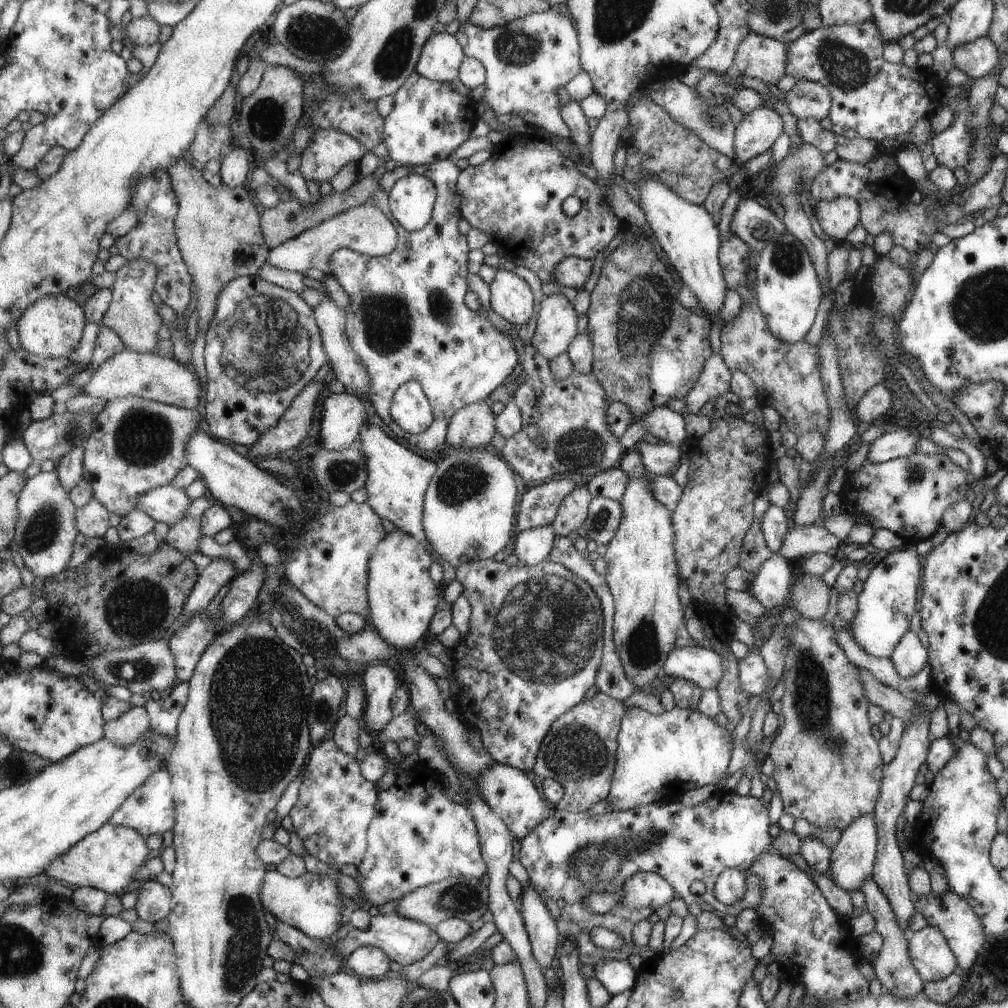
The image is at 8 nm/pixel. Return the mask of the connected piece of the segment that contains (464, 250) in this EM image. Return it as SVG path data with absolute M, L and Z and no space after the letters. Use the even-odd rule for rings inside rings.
M441 159L434 163L424 165L396 166L393 170L385 172L379 179L378 187L372 194L372 198L369 199L369 201L371 201L374 205L377 205L377 208L381 209L381 212L383 212L383 214L387 216L387 219L393 224L393 227L396 230L395 248L393 248L390 254L378 257L362 255L352 251L351 249L337 249L328 260L329 273L332 274L350 300L349 305L344 308L346 312L344 329L345 334L349 339L349 344L351 345L353 352L359 357L362 365L365 367L366 375L370 382L370 387L368 388L366 396L367 401L373 406L374 411L377 413L377 416L381 418L383 424L385 424L385 426L387 426L387 428L389 428L389 430L391 430L397 438L403 438L403 440L406 440L409 444L411 444L411 446L419 446L419 448L423 448L423 450L431 450L431 448L437 448L439 444L443 444L443 440L446 440L445 426L450 424L450 419L453 418L454 414L463 407L466 407L468 404L478 403L479 401L483 401L483 398L487 398L487 396L489 396L489 392L493 392L493 390L495 390L495 388L497 388L497 386L499 386L501 382L509 376L509 374L513 374L511 370L513 370L513 368L515 368L515 364L517 364L515 344L513 344L511 336L509 336L509 334L505 334L505 332L495 329L495 327L491 325L491 322L489 322L489 318L487 318L485 311L478 310L471 312L471 310L467 310L467 308L465 308L465 304L463 304L463 296L465 296L465 292L467 292L465 274L467 274L467 253L469 252L469 248L467 248L467 242L465 242L465 235L461 236L461 234L459 234L459 230L457 230L457 220L460 218L460 210L457 210L457 207L459 207L460 204L459 200L457 200L457 196L455 196L455 180L457 180L457 174L459 174L459 170L455 168L455 162L450 161L449 159ZM410 174L417 174L425 176L425 178L429 178L436 188L436 200L432 207L430 218L423 228L421 227L416 231L407 232L407 230L403 229L403 227L399 225L389 210L388 192L391 190L391 187L395 184L396 180ZM407 381L417 381L420 384L420 387L432 408L432 421L429 428L417 434L409 434L403 429L400 429L399 426L393 422L393 419L389 414L389 407L393 393L397 390L398 386L401 386L401 384Z

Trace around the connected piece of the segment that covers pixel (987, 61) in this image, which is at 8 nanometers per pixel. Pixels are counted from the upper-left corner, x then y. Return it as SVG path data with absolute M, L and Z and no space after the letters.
M987 35L955 47L952 52L952 64L972 79L989 71L997 71L999 74L1003 67L997 61L998 50Z

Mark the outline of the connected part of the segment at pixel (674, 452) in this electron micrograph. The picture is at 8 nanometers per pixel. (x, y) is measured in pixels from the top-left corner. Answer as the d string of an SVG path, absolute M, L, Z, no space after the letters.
M637 441L632 449L638 452L644 470L650 476L667 475L679 462L680 449L675 445Z

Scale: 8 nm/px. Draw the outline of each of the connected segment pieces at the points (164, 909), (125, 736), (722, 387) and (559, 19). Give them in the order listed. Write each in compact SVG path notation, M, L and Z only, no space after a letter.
M155 878L143 881L136 889L136 895L133 908L142 921L153 924L169 914L173 893L170 888L161 885Z
M143 706L129 707L118 719L106 721L104 734L115 744L127 746L149 728L149 722L149 716Z
M714 354L706 360L703 370L692 390L682 399L685 403L684 410L689 414L698 414L698 410L719 394L727 392L729 388L729 370L720 354Z
M549 8L488 29L469 22L461 23L454 36L462 45L465 57L476 58L484 66L481 100L487 108L491 108L495 115L517 114L518 122L567 139L569 131L560 108L557 108L557 88L579 74L581 49L577 46L575 29L569 18L565 20L565 14Z

